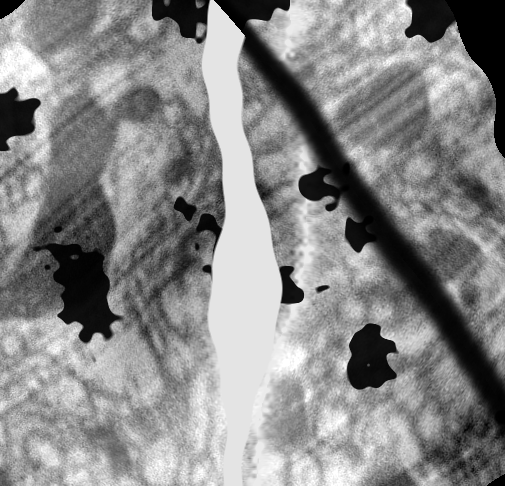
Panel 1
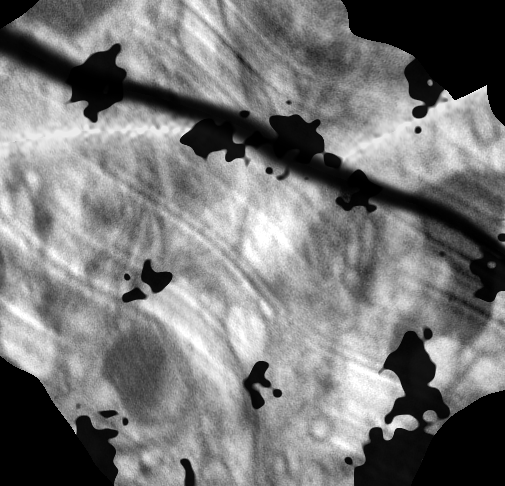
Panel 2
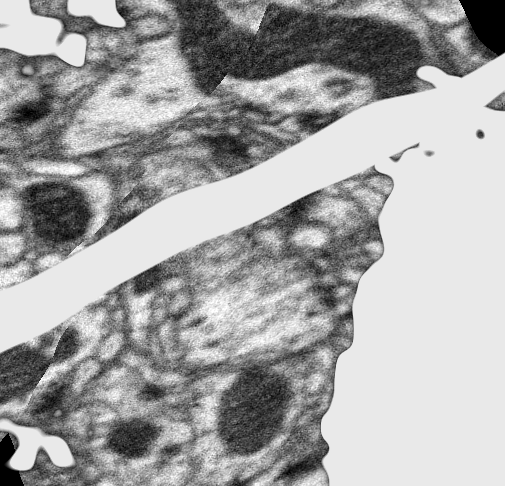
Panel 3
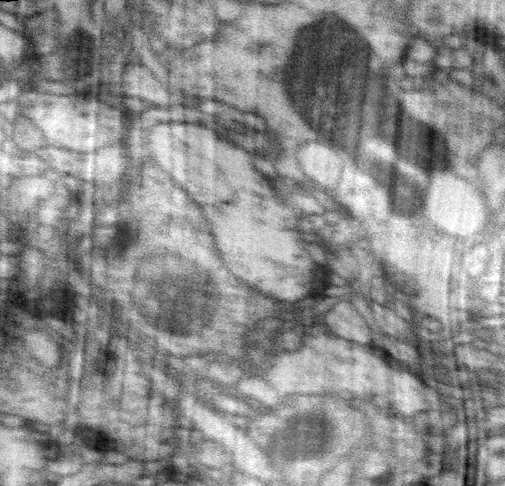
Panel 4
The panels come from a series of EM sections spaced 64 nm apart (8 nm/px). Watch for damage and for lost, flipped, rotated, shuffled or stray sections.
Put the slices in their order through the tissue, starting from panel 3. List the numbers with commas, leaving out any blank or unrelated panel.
3, 1, 2, 4

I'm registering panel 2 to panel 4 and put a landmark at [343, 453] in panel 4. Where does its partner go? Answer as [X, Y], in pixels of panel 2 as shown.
[145, 419]

